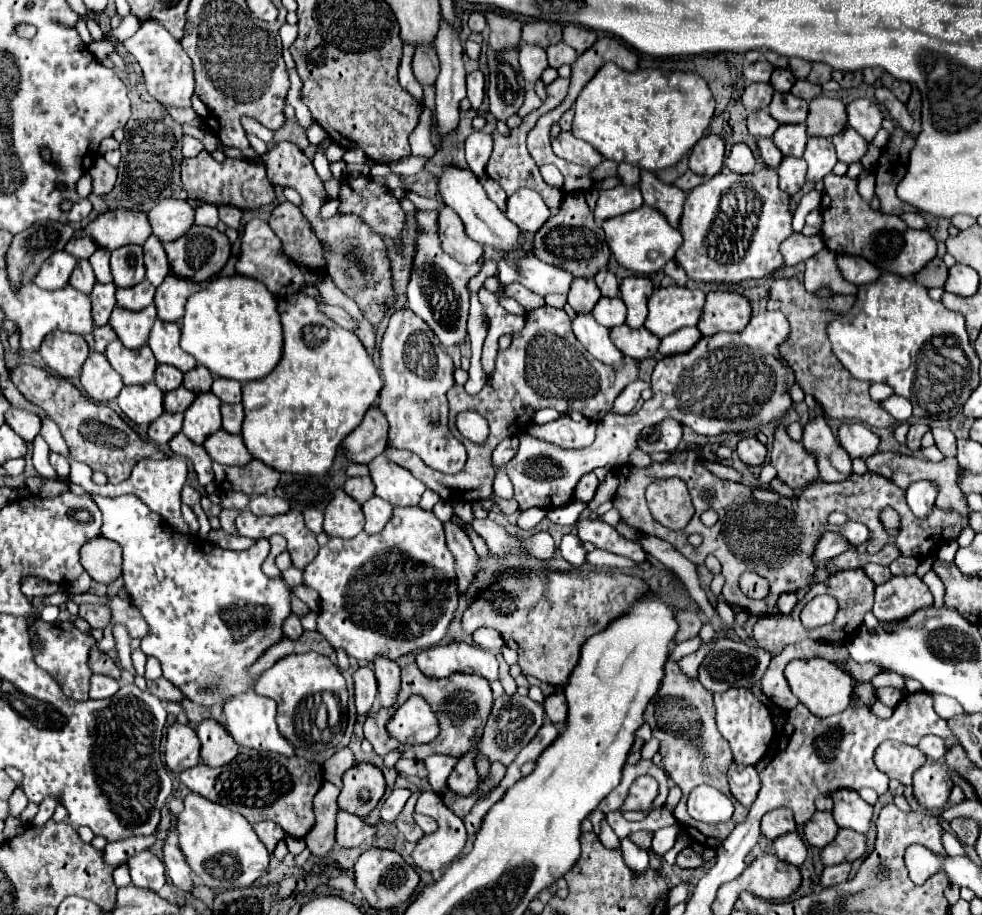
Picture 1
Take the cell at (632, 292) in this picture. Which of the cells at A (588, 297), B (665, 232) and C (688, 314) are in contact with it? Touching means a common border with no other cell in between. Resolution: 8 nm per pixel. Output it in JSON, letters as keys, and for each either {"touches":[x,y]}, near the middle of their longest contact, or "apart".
{"A":"apart","B":{"touches":[642,275]},"C":{"touches":[647,304]}}

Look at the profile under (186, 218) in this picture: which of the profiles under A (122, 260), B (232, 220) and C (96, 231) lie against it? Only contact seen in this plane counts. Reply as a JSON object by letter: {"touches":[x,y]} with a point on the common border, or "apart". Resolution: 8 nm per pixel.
{"A":"apart","B":"apart","C":{"touches":[149,223]}}

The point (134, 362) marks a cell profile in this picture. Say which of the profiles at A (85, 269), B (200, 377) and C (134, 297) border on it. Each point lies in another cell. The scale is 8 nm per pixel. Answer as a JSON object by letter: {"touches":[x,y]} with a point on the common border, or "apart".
{"A":"apart","B":"apart","C":"apart"}

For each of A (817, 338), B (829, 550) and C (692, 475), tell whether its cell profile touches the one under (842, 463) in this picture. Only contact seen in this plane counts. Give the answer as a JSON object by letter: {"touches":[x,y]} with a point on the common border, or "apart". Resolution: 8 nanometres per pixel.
{"A":{"touches":[822,409]},"B":"apart","C":{"touches":[836,482]}}

